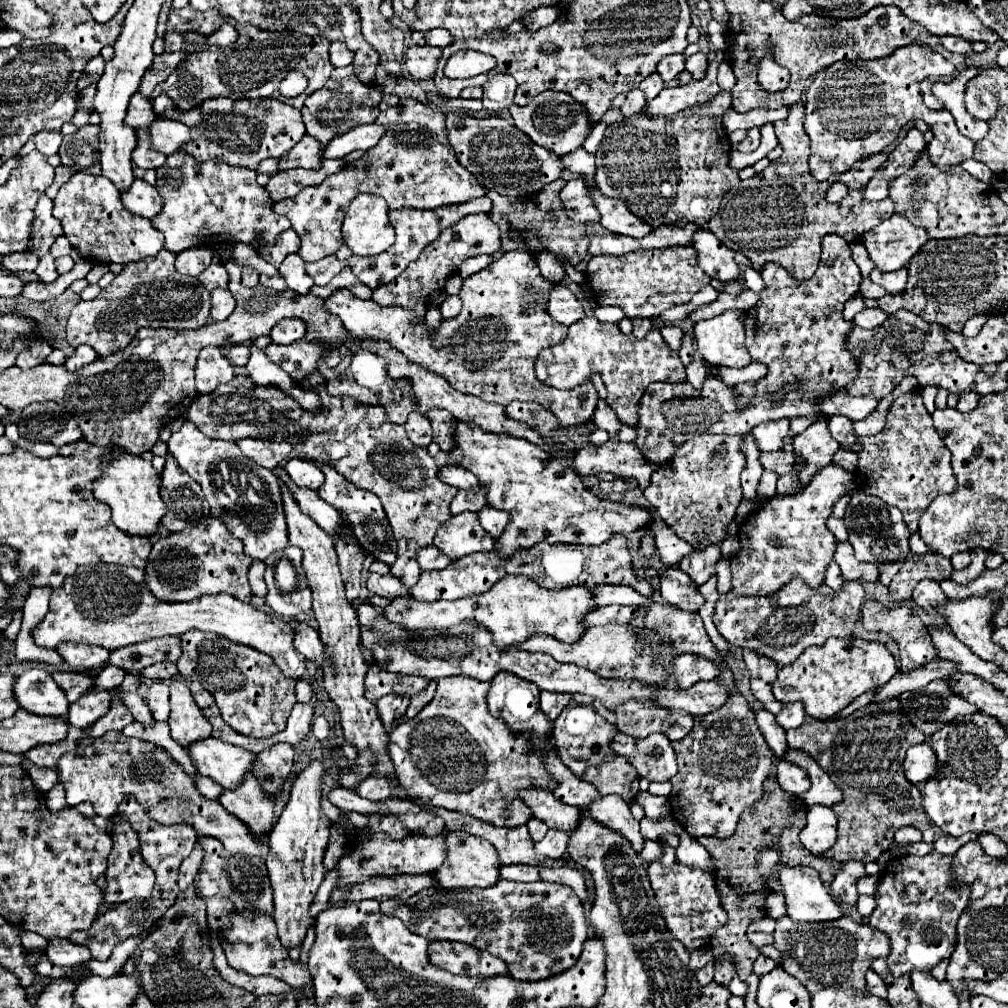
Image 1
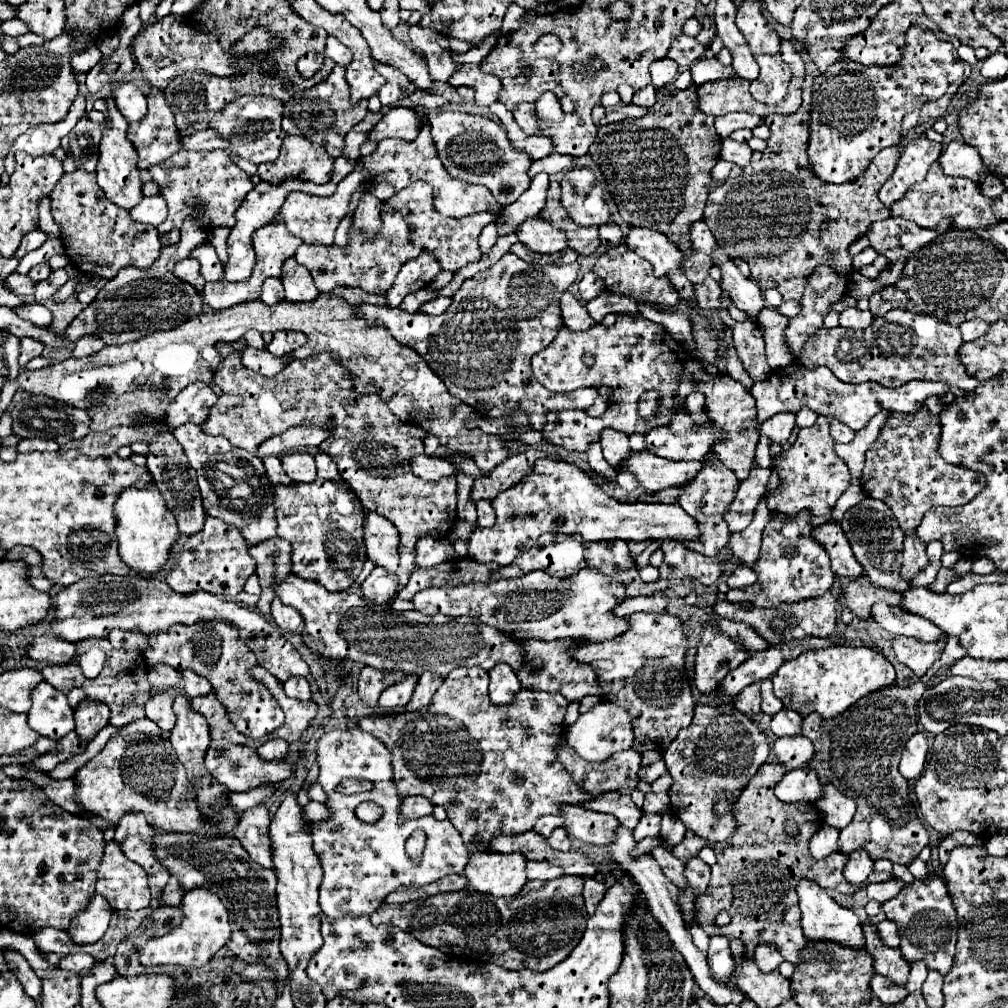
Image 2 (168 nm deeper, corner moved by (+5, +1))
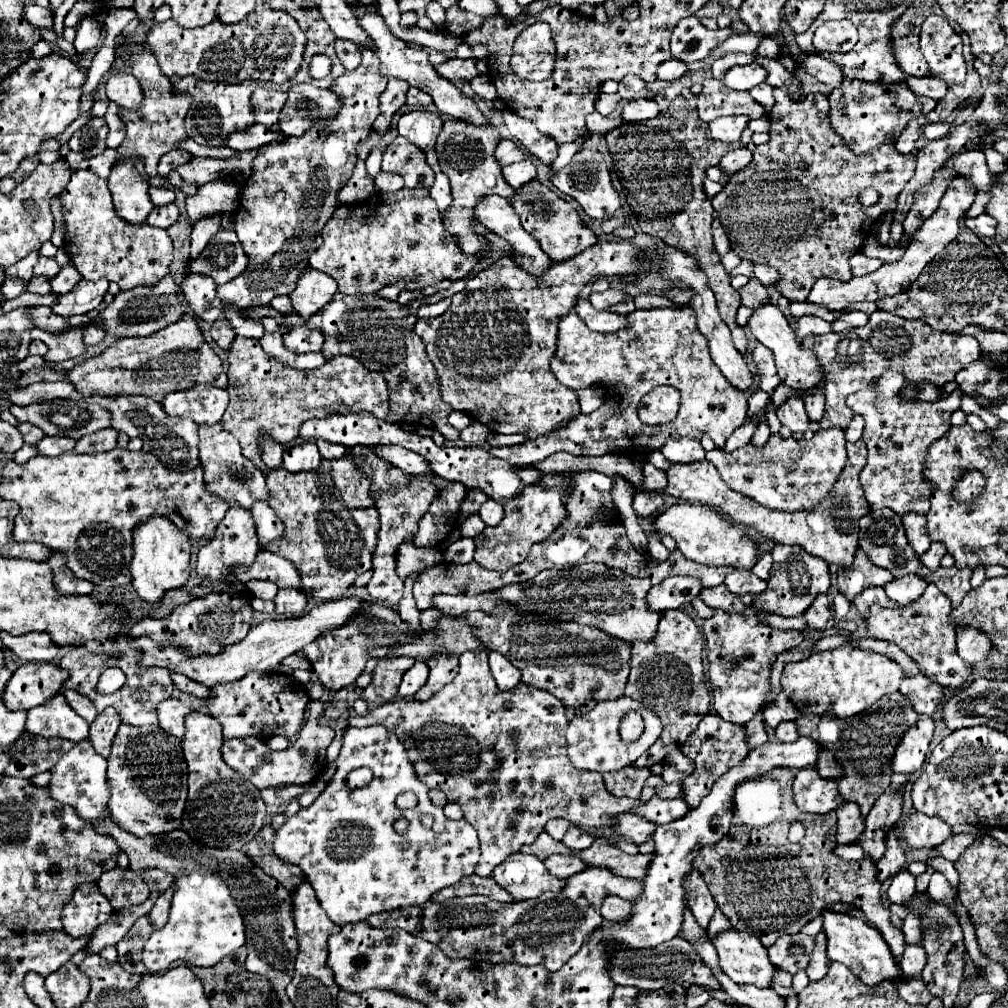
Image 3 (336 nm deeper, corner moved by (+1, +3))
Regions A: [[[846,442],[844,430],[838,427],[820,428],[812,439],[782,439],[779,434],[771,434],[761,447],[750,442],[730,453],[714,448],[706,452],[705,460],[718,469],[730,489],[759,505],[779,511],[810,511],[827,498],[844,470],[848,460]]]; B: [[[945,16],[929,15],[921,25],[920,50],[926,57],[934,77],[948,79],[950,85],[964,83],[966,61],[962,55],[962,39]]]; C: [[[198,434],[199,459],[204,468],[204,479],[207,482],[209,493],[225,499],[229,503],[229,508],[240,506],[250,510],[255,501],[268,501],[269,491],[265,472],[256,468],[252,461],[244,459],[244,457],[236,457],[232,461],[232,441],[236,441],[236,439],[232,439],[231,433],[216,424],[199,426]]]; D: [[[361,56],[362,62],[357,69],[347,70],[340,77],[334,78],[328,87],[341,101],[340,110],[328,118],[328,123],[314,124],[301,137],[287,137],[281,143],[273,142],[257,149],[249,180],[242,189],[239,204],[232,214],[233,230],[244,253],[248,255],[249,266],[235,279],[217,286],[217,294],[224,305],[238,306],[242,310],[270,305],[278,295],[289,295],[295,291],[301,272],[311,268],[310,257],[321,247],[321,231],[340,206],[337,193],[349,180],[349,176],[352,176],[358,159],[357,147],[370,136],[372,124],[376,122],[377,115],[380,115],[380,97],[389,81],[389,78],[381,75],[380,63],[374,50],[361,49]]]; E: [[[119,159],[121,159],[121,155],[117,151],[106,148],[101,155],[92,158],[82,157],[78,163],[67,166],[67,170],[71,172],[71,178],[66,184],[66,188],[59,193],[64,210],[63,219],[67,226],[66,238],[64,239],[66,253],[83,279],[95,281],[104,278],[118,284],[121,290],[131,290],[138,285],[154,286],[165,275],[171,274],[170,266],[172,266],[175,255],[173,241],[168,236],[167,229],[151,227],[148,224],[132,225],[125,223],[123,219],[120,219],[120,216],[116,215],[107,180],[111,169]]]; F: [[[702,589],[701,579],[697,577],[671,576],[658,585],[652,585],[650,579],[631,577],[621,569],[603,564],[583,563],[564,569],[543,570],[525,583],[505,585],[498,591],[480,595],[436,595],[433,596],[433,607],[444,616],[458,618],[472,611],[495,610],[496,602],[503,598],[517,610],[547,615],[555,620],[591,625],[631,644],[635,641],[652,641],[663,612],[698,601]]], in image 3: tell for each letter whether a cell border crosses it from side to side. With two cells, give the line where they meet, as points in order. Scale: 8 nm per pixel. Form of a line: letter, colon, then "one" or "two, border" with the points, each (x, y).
A: one
B: one
C: one
D: one
E: two, border (71, 174), (76, 170), (91, 170), (106, 180)
F: two, border (653, 585), (647, 592), (646, 602), (652, 609), (662, 612)

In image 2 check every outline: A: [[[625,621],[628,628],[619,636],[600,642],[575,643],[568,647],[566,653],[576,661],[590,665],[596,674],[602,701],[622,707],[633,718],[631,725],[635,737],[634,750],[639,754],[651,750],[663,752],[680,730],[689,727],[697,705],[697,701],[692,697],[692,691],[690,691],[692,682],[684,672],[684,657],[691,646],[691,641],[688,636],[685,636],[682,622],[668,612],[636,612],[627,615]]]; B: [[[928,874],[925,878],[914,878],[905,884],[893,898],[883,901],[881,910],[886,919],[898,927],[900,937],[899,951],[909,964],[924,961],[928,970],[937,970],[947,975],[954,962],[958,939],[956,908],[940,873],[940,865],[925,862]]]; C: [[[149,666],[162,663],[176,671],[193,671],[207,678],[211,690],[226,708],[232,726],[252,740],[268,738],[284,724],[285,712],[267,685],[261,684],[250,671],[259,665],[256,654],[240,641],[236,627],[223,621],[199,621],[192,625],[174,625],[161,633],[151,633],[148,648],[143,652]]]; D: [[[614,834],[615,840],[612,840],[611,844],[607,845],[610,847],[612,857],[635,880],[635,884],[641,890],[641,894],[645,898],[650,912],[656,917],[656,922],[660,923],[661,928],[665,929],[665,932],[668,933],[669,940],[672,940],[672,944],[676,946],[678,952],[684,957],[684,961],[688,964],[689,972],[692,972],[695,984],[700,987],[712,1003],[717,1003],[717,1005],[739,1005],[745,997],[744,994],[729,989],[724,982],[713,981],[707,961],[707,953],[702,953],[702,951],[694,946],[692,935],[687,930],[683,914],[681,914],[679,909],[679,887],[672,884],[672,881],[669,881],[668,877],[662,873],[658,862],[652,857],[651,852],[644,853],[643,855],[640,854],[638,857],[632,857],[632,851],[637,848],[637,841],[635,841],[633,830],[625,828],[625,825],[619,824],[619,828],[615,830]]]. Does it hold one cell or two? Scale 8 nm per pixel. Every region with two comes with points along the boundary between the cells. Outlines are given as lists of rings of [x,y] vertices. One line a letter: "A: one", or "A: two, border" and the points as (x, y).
A: one
B: one
C: one
D: one

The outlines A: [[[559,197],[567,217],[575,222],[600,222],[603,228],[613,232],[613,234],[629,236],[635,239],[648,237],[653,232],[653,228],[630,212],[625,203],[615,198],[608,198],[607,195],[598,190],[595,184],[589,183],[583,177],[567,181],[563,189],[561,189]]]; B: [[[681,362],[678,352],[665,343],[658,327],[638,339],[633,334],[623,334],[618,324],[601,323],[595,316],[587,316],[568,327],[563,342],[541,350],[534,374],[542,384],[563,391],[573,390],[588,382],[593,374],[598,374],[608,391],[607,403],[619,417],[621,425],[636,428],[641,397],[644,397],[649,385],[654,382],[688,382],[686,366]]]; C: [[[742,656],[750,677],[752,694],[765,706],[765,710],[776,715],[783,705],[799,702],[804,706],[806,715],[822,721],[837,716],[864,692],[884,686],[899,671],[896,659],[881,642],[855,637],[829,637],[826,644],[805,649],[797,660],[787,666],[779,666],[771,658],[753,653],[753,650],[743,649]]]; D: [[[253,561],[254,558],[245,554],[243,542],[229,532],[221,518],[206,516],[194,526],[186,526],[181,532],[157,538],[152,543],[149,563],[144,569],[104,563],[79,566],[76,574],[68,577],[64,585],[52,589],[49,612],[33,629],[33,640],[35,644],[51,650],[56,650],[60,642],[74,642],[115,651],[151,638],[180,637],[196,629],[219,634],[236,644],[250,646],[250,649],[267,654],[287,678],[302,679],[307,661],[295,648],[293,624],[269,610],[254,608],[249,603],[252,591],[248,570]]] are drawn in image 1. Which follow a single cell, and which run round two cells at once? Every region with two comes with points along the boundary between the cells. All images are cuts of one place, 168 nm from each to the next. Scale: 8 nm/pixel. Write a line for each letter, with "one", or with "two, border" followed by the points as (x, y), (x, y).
A: two, border (589, 183), (587, 185), (588, 193), (594, 201), (600, 221)
B: one
C: two, border (779, 666), (776, 677), (771, 684), (771, 691), (783, 704)
D: two, border (144, 568), (147, 588), (164, 601), (188, 601), (202, 594), (223, 592), (248, 603)

